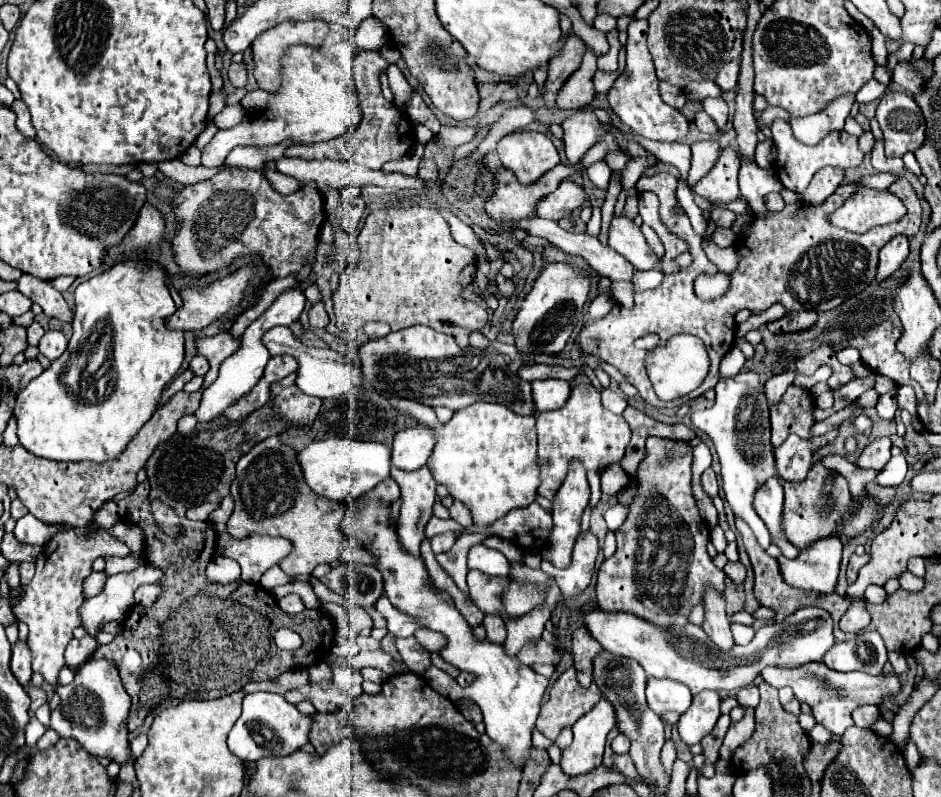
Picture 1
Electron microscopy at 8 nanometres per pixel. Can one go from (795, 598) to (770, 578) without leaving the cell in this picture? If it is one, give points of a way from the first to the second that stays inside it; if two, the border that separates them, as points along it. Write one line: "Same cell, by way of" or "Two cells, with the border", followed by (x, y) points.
Same cell, by way of (782, 587)

